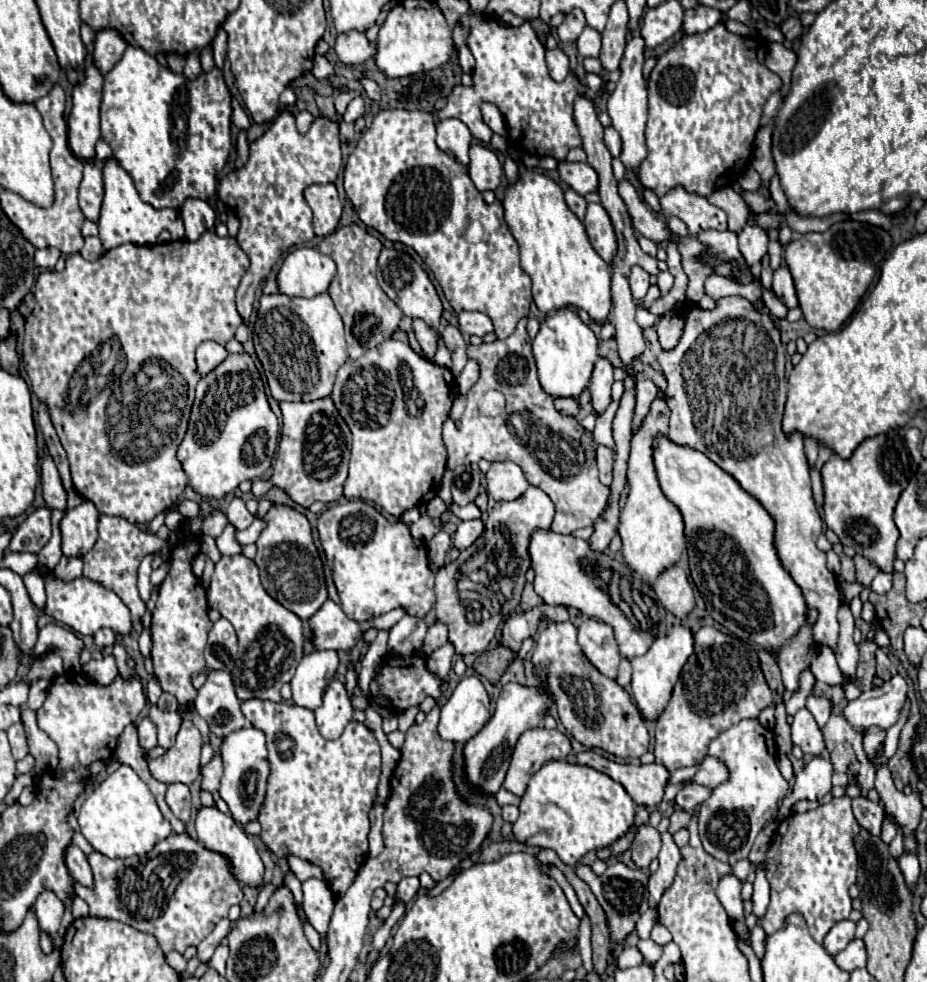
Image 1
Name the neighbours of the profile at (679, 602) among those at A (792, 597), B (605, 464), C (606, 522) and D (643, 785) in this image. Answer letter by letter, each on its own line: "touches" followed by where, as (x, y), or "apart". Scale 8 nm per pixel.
A: touches (688, 576)
B: apart
C: apart
D: apart

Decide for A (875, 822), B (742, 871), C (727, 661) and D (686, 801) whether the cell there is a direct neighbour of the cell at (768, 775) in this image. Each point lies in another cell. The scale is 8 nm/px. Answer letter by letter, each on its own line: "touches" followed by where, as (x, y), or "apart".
A: apart
B: touches (739, 860)
C: touches (728, 729)
D: touches (704, 800)

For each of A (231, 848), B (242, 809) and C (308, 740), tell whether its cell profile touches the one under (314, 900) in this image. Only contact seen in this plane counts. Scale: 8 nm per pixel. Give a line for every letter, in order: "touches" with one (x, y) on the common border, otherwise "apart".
A: apart
B: apart
C: touches (330, 888)

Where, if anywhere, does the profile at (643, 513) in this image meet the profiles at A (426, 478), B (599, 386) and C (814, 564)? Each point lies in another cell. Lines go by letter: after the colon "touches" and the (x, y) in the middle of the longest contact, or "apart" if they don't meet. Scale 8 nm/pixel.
A: apart
B: apart
C: touches (669, 417)

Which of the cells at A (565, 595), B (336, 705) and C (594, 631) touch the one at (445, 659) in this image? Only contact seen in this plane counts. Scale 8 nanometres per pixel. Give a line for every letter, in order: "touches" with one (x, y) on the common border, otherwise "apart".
A: apart
B: apart
C: apart

